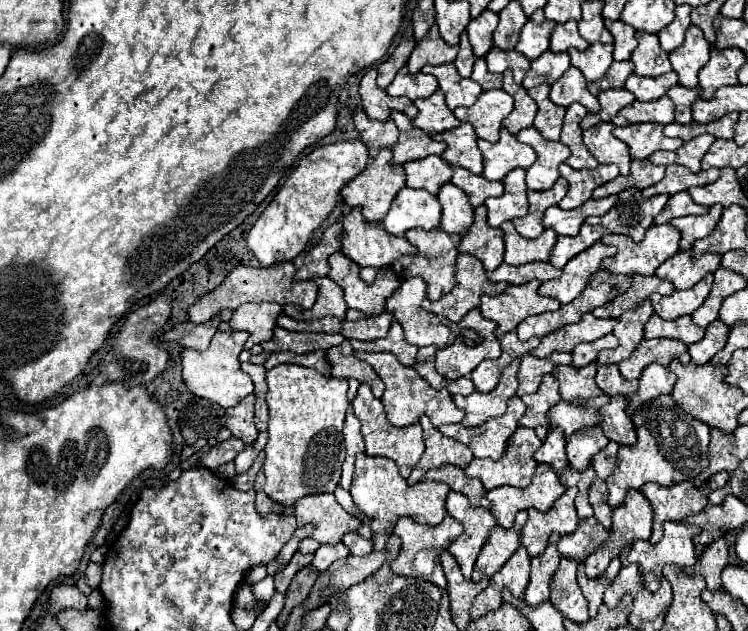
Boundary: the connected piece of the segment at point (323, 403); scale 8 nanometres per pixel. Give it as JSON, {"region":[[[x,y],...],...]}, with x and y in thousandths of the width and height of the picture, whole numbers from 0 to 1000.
{"region":[[[374,577],[356,590],[358,609],[358,704],[353,710],[353,780],[377,802],[393,802],[396,792],[414,783],[447,780],[460,729],[460,656],[465,647],[465,605],[436,599],[422,586],[396,577]]]}

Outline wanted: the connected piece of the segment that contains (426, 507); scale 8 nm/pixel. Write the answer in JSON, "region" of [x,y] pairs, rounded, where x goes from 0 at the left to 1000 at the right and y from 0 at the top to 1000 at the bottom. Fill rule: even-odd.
{"region":[[[489,719],[476,723],[476,745],[468,783],[473,789],[473,799],[495,821],[500,872],[511,872],[516,865],[519,849],[524,846],[527,830],[535,818],[545,818],[561,830],[575,830],[575,834],[588,830],[596,818],[599,780],[602,780],[599,767],[578,761],[564,761],[553,770],[545,770],[521,726],[497,726]]]}

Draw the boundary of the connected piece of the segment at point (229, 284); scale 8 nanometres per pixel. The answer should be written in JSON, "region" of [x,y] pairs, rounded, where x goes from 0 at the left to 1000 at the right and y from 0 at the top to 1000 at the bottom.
{"region":[[[380,415],[380,418],[364,418],[364,425],[337,425],[337,422],[318,422],[313,425],[302,444],[283,463],[278,463],[275,469],[270,469],[259,485],[254,485],[251,501],[254,510],[278,510],[281,504],[286,504],[289,498],[294,498],[294,491],[307,488],[316,491],[324,482],[332,479],[369,479],[374,485],[380,482],[398,482],[404,488],[417,488],[417,482],[422,479],[422,447],[420,444],[396,444],[396,422],[390,415]]]}

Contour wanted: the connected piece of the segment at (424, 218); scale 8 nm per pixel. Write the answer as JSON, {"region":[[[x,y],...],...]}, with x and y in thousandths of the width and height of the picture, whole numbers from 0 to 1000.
{"region":[[[537,298],[511,349],[513,365],[524,374],[540,374],[551,361],[580,365],[588,358],[588,320],[570,301]]]}

